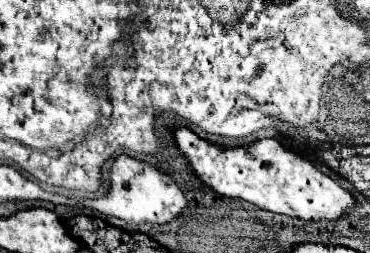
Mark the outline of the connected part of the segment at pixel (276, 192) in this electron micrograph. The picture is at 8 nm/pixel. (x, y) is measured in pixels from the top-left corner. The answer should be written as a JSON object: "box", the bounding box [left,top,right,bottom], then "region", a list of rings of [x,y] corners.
{"box":[172,127,354,221],"region":[[[174,127],[172,133],[178,151],[186,157],[194,175],[220,195],[244,199],[260,209],[300,217],[306,221],[338,219],[354,205],[354,197],[346,189],[318,171],[304,157],[286,151],[274,139],[260,139],[250,145],[234,147],[234,153],[226,153],[226,147],[218,147],[198,137],[190,127]]]}

